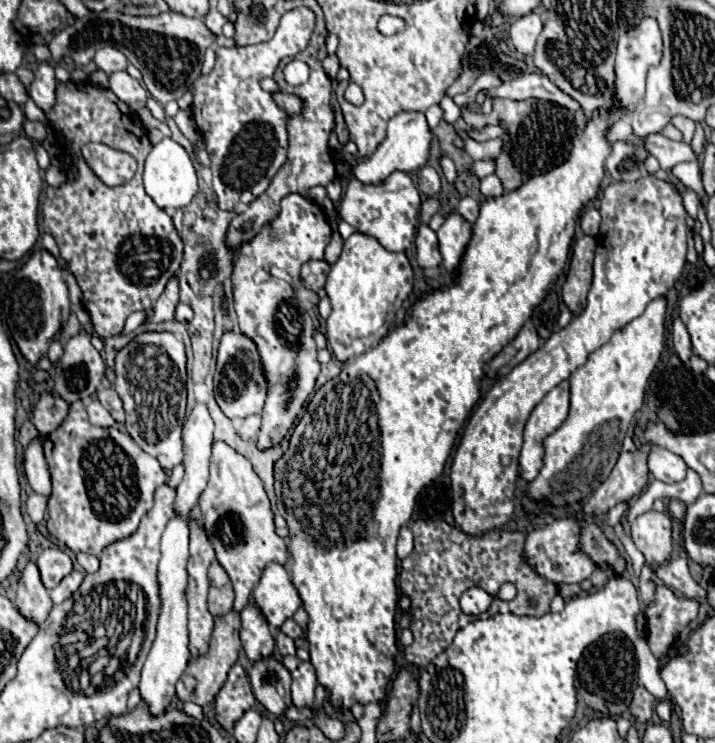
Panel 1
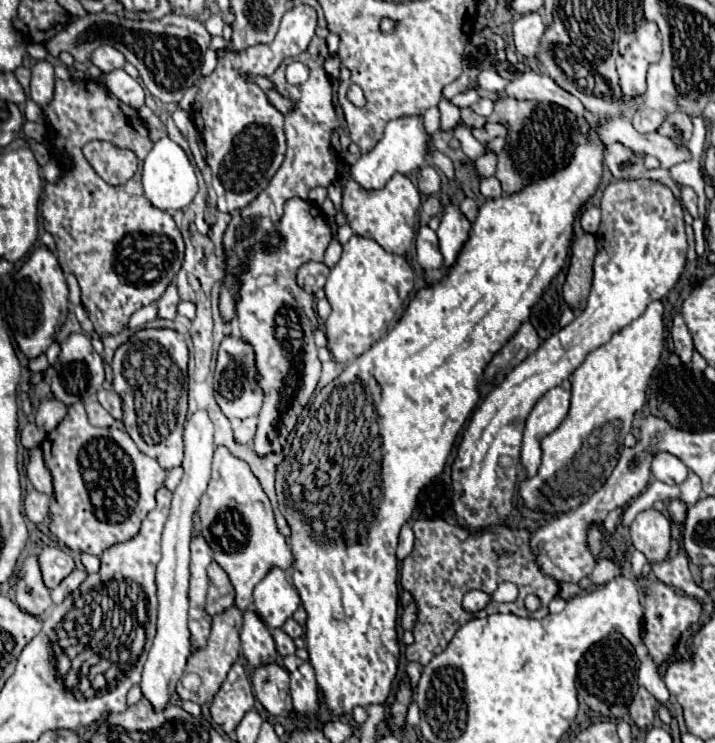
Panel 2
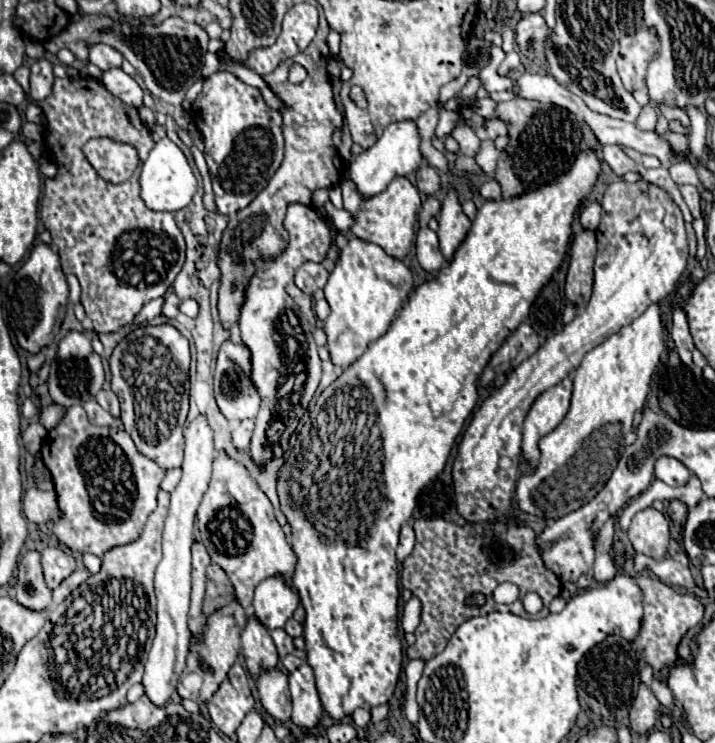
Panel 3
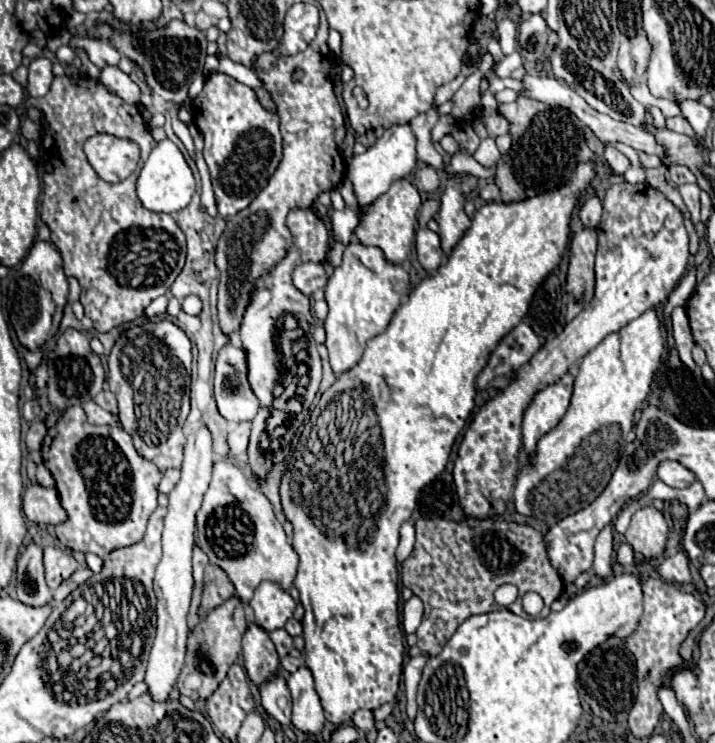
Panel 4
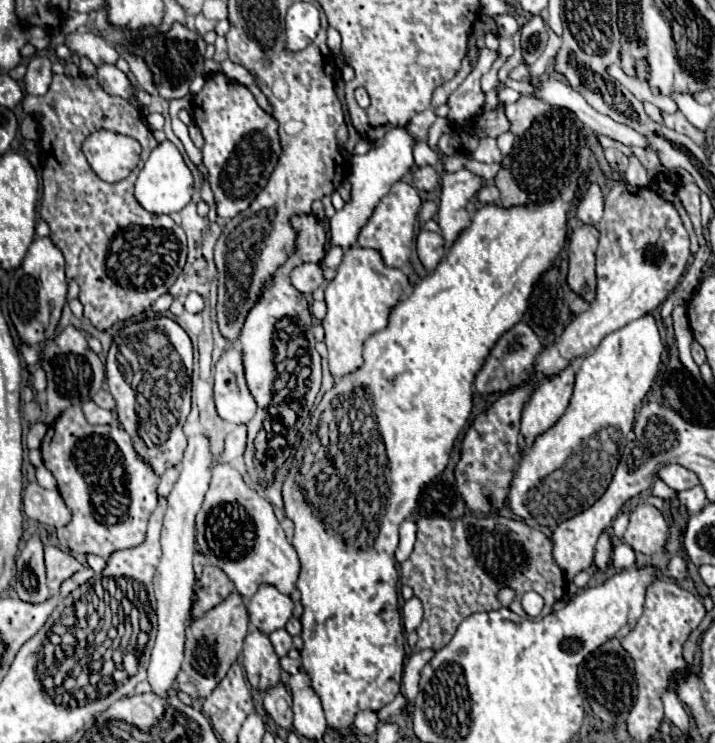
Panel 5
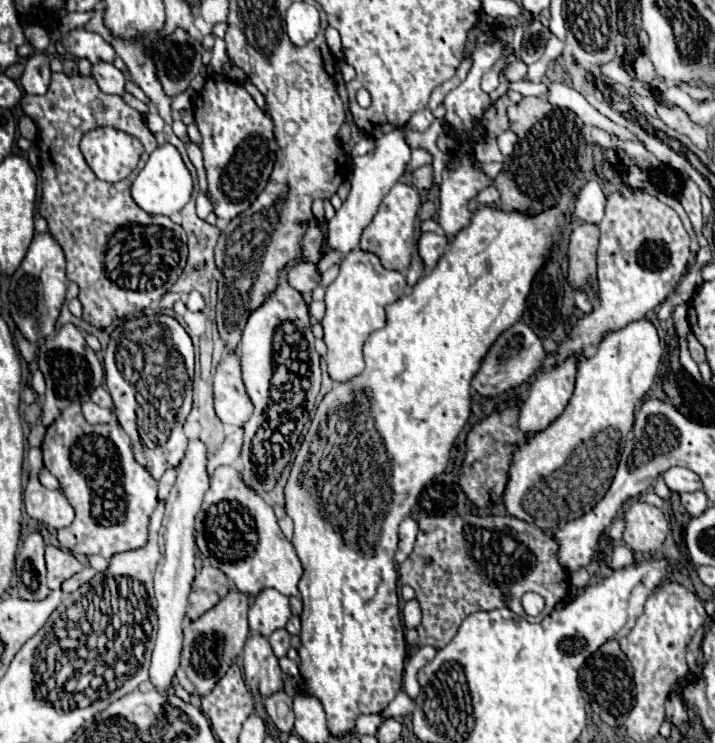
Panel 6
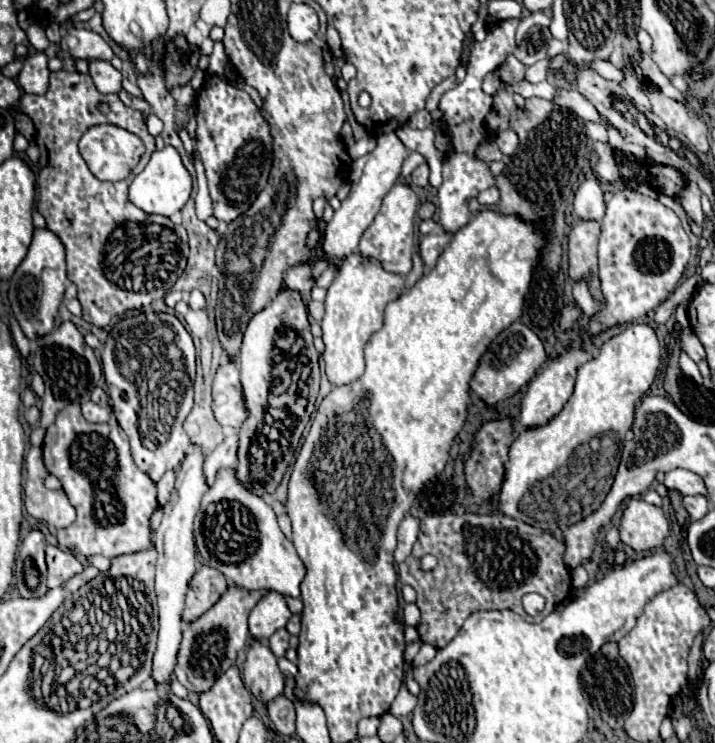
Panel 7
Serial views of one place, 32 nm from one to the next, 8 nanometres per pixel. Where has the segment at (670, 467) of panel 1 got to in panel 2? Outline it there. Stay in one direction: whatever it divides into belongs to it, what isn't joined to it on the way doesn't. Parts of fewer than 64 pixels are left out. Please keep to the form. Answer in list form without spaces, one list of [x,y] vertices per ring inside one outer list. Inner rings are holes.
[[[660,452],[652,460],[652,474],[656,480],[666,484],[682,484],[688,478],[688,468],[676,456]]]

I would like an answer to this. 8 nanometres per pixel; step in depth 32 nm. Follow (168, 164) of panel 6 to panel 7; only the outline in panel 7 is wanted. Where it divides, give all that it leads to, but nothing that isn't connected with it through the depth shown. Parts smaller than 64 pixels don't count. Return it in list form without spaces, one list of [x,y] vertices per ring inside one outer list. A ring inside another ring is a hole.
[[[164,146],[164,150],[156,150],[152,154],[146,168],[132,180],[128,188],[128,198],[146,214],[172,216],[184,208],[184,204],[190,198],[190,192],[192,192],[192,180],[180,160],[180,154],[172,146]]]

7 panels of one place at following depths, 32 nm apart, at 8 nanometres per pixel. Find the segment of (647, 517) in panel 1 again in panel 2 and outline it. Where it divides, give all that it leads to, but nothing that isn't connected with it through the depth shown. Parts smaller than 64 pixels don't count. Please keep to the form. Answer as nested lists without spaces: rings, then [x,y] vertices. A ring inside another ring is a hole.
[[[654,508],[644,510],[630,524],[630,540],[648,560],[662,562],[670,550],[670,520]]]

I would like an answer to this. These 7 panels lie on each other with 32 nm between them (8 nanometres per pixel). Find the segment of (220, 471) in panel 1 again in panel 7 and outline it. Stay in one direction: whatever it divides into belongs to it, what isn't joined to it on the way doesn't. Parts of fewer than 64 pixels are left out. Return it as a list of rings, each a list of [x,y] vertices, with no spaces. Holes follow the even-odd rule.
[[[232,468],[220,470],[216,476],[214,486],[202,496],[200,512],[196,514],[194,522],[194,538],[196,538],[196,548],[200,552],[200,558],[204,564],[220,570],[228,580],[234,584],[246,588],[246,590],[258,590],[258,588],[270,588],[280,594],[288,594],[294,598],[300,598],[300,584],[306,576],[304,562],[296,554],[294,544],[282,534],[274,510],[258,496],[248,492],[234,476]]]

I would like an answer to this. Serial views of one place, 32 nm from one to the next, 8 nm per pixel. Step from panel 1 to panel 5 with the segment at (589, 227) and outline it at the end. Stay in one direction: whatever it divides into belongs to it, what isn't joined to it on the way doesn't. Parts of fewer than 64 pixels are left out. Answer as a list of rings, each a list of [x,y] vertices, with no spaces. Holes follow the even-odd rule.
[[[590,182],[582,194],[582,198],[576,204],[576,216],[584,224],[598,224],[604,214],[604,196],[596,182]]]

